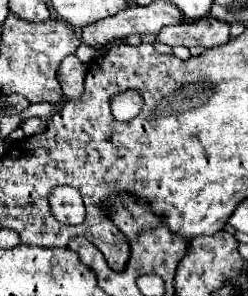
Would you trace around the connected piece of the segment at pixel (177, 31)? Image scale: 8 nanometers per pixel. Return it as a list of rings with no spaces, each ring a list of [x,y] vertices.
[[[204,17],[186,25],[180,25],[180,23],[166,25],[166,29],[162,29],[156,35],[156,39],[160,39],[160,43],[166,43],[170,47],[184,45],[190,49],[190,47],[202,45],[210,49],[210,47],[218,47],[230,41],[230,25],[214,17]]]

